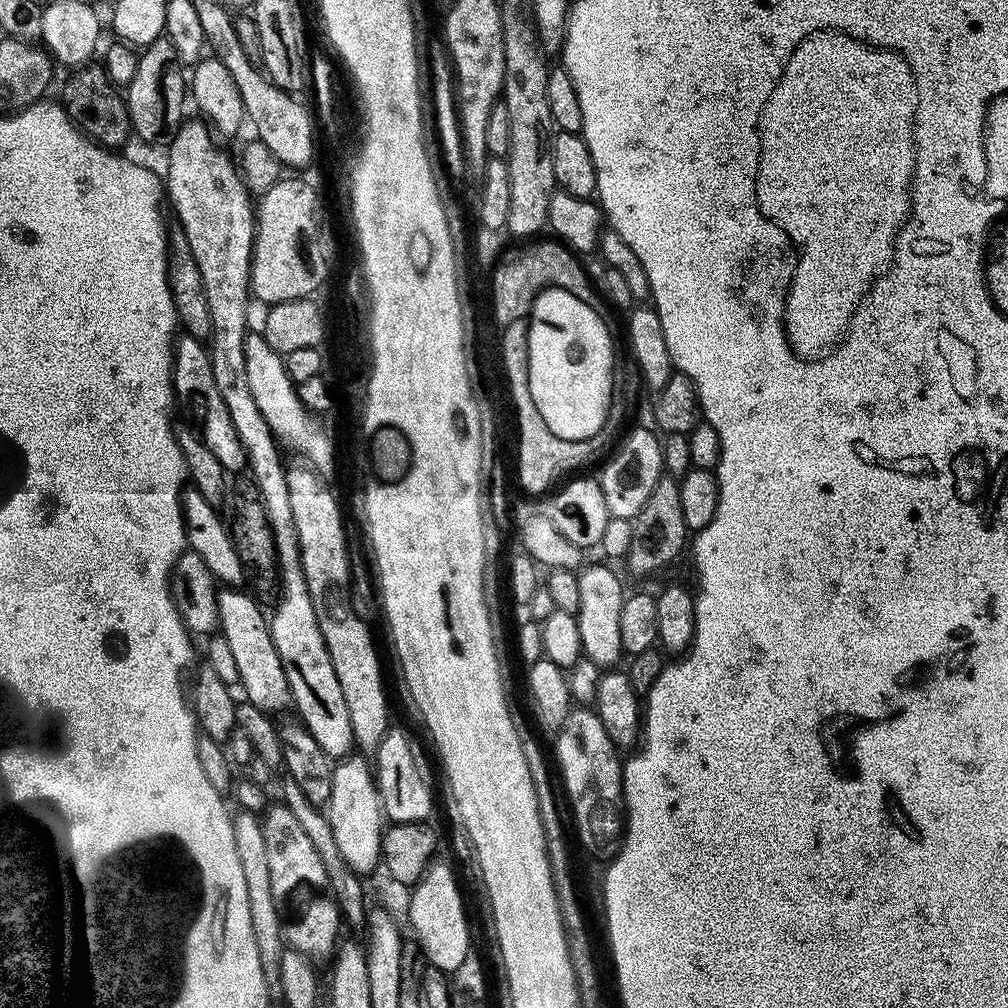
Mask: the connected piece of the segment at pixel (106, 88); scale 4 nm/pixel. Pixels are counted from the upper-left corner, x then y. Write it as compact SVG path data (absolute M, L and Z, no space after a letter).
M89 62L73 71L71 73L72 76L69 78L68 81L64 84L64 100L62 99L62 107L65 112L67 112L68 117L71 118L72 123L76 125L77 128L80 129L81 132L84 133L85 136L88 137L89 140L96 141L97 144L103 144L104 147L110 148L113 150L120 150L123 149L123 144L127 142L128 136L130 140L130 133L132 132L132 124L128 121L128 106L126 103L126 96L123 91L117 86L116 83L113 82L112 79L109 78L107 70L104 68L103 63L100 62Z

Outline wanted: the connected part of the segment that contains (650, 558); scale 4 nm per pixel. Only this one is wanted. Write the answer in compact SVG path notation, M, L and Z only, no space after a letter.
M665 474L660 477L660 481L650 490L650 498L646 498L646 506L638 510L638 514L631 519L632 538L630 540L630 550L626 557L626 565L636 576L652 576L655 572L663 570L667 564L672 564L680 556L680 551L685 551L690 540L690 533L686 526L686 518L682 518L682 500L680 498L680 485L672 476Z

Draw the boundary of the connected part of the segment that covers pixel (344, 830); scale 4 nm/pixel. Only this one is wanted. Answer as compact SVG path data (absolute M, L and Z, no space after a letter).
M349 754L333 767L332 777L334 786L330 786L330 798L326 805L326 815L330 822L330 830L334 830L334 838L338 842L338 850L342 850L342 858L357 874L372 872L381 863L381 835L386 828L386 817L380 803L380 789L376 787L376 778L373 769L360 754Z

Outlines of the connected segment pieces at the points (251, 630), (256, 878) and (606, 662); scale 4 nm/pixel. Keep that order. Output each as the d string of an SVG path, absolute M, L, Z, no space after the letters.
M228 586L217 591L219 635L226 638L234 662L238 665L238 684L244 687L243 699L250 701L258 710L269 714L289 711L292 704L290 686L286 682L286 670L282 670L282 658L274 646L269 617L265 609L247 591Z
M243 810L237 813L232 816L232 829L234 846L238 850L238 862L242 862L242 875L246 877L246 898L250 902L250 930L254 930L254 946L258 946L262 974L269 986L276 986L280 983L280 959L286 951L286 932L282 927L280 907L276 905L274 865L266 854L266 838L257 813Z
M592 564L581 567L578 572L579 610L574 613L578 622L578 634L582 634L583 655L594 662L602 670L611 669L625 655L624 647L618 634L618 614L622 610L622 602L626 589L620 580L607 568L609 565Z

